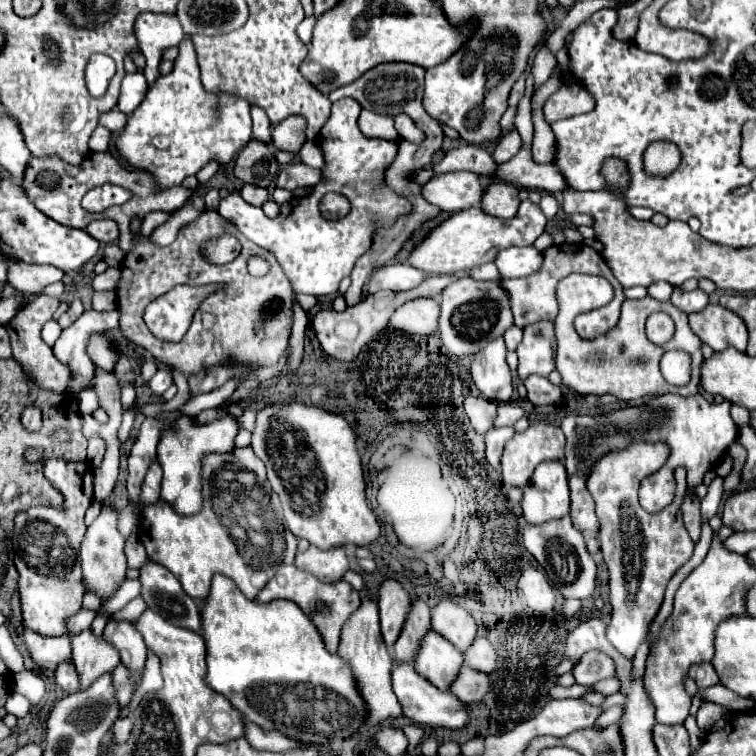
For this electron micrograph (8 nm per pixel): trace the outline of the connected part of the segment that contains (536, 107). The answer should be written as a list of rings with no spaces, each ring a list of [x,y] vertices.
[[[558,79],[546,81],[538,93],[532,97],[532,121],[534,121],[534,139],[532,139],[532,159],[534,163],[550,163],[554,159],[554,135],[550,125],[544,119],[544,103],[546,99],[558,91]]]

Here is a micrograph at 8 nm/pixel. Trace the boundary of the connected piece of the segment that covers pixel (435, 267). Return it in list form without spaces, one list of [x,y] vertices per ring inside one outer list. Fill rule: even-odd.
[[[530,199],[520,203],[516,217],[512,219],[498,219],[494,215],[484,213],[480,207],[470,207],[464,211],[454,213],[450,219],[440,223],[410,255],[408,263],[416,269],[426,271],[428,275],[454,275],[466,273],[478,265],[494,261],[498,249],[506,247],[526,247],[534,245],[534,241],[544,233],[548,219],[544,217],[542,209],[534,205]]]

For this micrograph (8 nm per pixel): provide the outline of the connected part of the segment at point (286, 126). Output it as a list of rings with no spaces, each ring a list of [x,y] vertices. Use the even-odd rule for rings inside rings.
[[[288,117],[282,123],[274,125],[274,129],[272,129],[272,143],[274,143],[274,147],[280,149],[280,151],[298,153],[302,143],[306,141],[304,129],[306,129],[304,117]]]

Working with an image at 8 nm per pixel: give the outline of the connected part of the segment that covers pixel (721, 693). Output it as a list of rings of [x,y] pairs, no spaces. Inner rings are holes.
[[[721,683],[708,689],[698,691],[696,695],[734,711],[746,710],[749,708],[750,703],[752,703],[752,701],[741,698],[735,693],[730,692]]]

